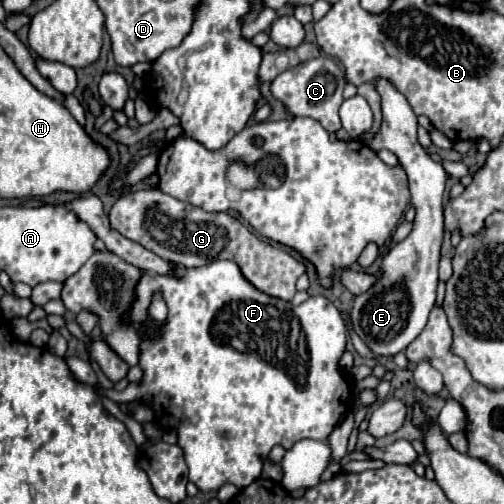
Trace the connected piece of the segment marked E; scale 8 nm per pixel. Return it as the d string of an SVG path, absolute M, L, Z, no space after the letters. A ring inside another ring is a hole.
M375 80L373 84L383 100L383 124L371 142L371 150L377 152L387 148L403 164L409 178L411 204L415 206L415 220L409 236L383 256L375 284L367 292L353 298L349 316L355 332L375 354L395 356L421 334L435 304L437 266L443 244L443 190L447 172L441 164L433 162L427 150L417 142L417 116L413 114L405 96L399 94L387 80Z

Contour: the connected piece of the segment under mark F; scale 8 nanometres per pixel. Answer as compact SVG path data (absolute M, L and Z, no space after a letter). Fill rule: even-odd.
M213 260L213 262L209 262L201 268L173 266L171 274L151 274L151 272L141 270L141 278L139 278L137 288L135 288L135 300L129 306L129 312L125 312L123 322L127 326L135 328L141 336L139 366L143 370L143 376L141 376L139 382L131 382L123 392L104 389L99 383L95 389L101 395L117 402L117 404L147 404L155 412L155 418L157 418L159 426L175 430L177 432L177 444L185 452L185 462L187 462L187 468L189 468L189 480L203 492L219 490L227 482L234 484L238 489L249 486L253 480L261 477L263 462L267 460L267 454L271 452L273 446L279 444L283 448L291 448L297 440L303 440L303 438L323 442L333 432L333 428L339 424L339 418L351 410L351 400L353 400L351 380L345 378L343 372L339 370L339 360L341 360L341 356L345 352L345 344L347 344L345 322L343 322L339 310L325 296L311 296L309 300L305 300L299 306L293 306L291 302L269 296L269 294L253 288L253 284L249 284L249 280L245 280L239 264L233 262L233 260ZM155 294L161 294L161 298L165 300L169 312L167 312L167 320L163 324L151 324L149 326L145 320L149 316L147 310L149 310L149 304L153 302Z

